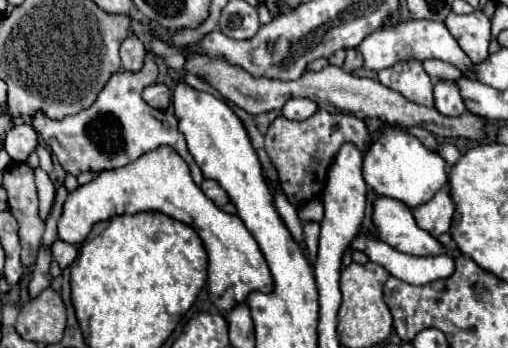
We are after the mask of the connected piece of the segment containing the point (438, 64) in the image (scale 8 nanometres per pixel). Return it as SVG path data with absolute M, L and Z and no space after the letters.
M434 58L432 60L424 60L422 66L428 72L428 76L434 78L434 82L436 80L458 80L462 76L460 70L454 68L452 64L442 62L442 60L434 60Z

